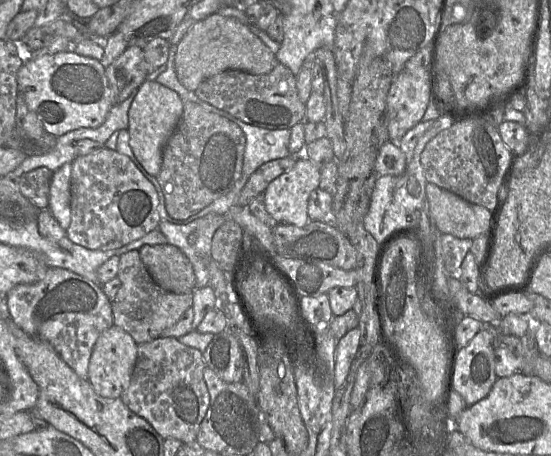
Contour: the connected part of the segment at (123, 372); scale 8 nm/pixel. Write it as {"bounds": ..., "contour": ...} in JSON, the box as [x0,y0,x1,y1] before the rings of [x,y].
{"bounds":[88,325,137,399],"contour":[[[112,325],[98,337],[89,360],[88,378],[95,393],[103,398],[116,399],[127,389],[137,358],[137,344],[118,326]]]}

